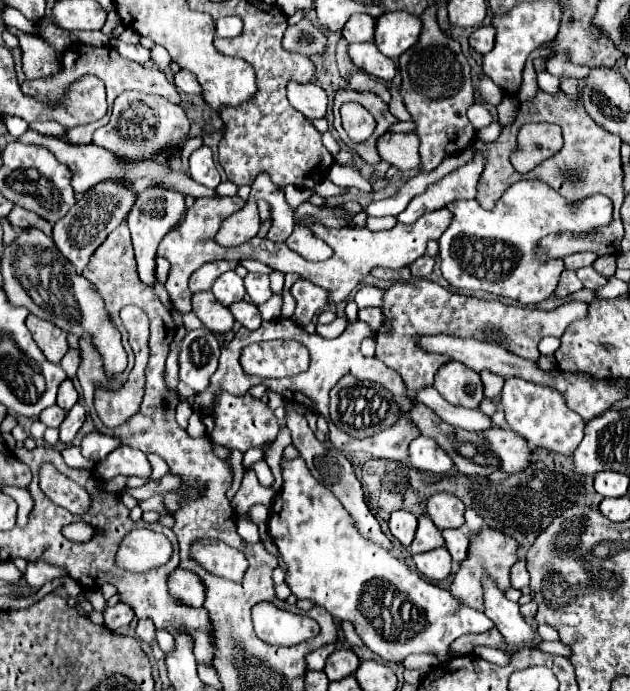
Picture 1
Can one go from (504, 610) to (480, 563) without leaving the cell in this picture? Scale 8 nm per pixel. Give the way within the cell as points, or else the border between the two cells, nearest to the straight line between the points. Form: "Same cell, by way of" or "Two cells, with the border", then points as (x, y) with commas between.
Two cells, with the border (483, 612), (484, 593), (482, 586), (482, 578), (484, 576), (491, 576), (496, 581), (496, 584), (498, 584), (498, 586), (505, 592)

